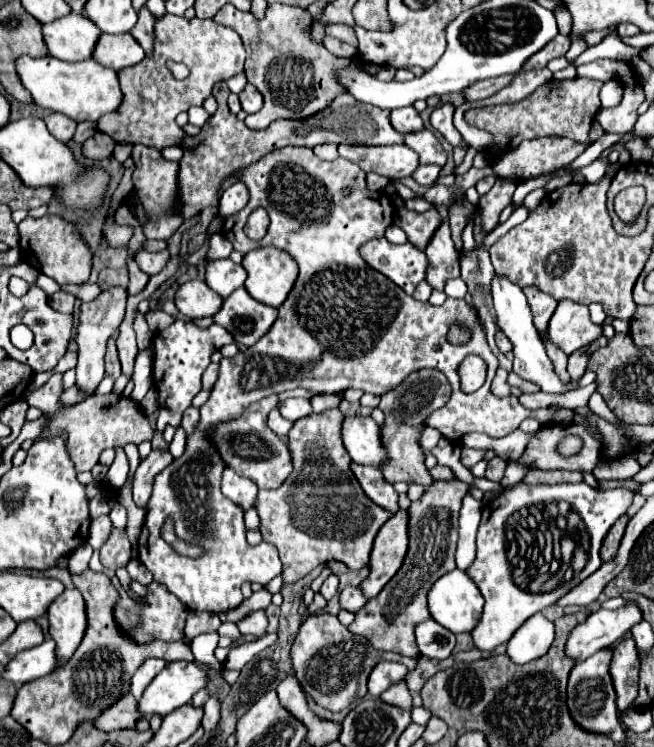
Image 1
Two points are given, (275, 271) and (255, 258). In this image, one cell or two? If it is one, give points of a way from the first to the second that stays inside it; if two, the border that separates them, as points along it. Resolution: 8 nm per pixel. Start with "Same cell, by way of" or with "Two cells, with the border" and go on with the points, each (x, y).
Same cell, by way of (264, 267)

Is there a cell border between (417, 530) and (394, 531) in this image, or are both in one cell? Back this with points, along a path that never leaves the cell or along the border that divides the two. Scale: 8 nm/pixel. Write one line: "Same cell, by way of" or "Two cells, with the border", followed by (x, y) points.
Two cells, with the border (367, 601), (375, 599), (384, 588), (384, 585), (394, 578), (394, 575), (402, 566), (404, 557), (407, 555), (409, 541), (407, 510)

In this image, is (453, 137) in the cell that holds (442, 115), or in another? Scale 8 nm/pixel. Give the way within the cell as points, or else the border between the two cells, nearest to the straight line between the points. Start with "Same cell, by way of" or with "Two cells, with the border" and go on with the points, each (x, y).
Same cell, by way of (447, 122)

